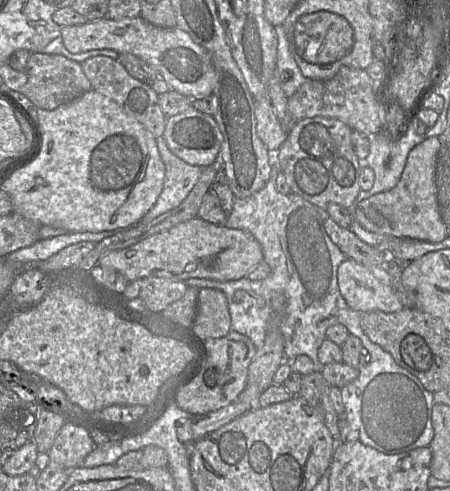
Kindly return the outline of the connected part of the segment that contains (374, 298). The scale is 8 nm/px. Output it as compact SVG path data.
M346 258L338 267L338 287L348 306L360 313L382 311L385 313L397 312L405 306L395 294L388 274L380 268L369 268Z

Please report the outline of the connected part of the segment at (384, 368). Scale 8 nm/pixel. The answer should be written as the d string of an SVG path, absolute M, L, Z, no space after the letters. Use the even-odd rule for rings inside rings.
M357 330L361 343L369 354L369 361L359 369L358 377L340 388L345 406L344 416L348 423L359 432L359 441L364 445L386 454L396 455L416 448L429 447L434 437L432 426L432 408L434 395L426 390L417 377L400 367L392 356L378 344L373 343L363 332Z

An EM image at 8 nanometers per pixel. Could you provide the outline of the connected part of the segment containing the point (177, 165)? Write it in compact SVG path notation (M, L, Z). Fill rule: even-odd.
M164 136L156 139L165 166L163 189L153 207L138 223L148 223L180 205L197 183L203 168L187 164L168 148Z

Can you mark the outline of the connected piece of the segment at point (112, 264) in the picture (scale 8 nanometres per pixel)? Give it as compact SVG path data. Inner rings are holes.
M195 217L130 247L111 251L99 259L98 265L118 271L129 282L151 276L174 281L205 278L227 282L246 277L262 260L261 245L250 233Z

